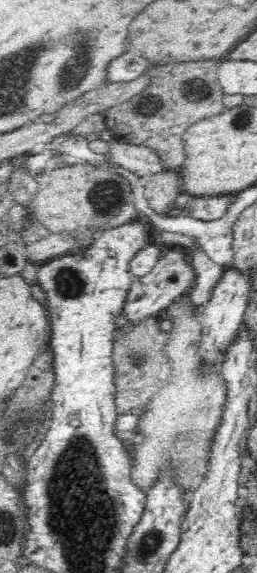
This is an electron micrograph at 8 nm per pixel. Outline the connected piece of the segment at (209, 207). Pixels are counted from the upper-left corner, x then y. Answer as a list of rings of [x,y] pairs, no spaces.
[[[234,194],[198,196],[197,198],[195,197],[193,204],[189,207],[188,212],[174,208],[169,211],[168,215],[170,217],[176,217],[178,215],[190,215],[202,221],[220,219],[220,217],[226,213],[228,205],[230,205],[231,202],[234,202],[234,197]]]

